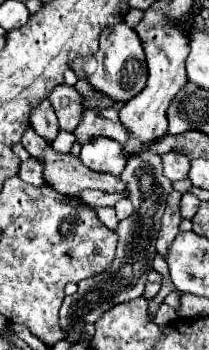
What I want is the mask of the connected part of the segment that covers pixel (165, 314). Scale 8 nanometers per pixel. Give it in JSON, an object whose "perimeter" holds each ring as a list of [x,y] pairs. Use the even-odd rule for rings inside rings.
{"perimeter":[[[163,303],[157,311],[156,317],[154,318],[154,322],[158,326],[162,327],[172,324],[176,319],[176,311],[172,307]]]}

